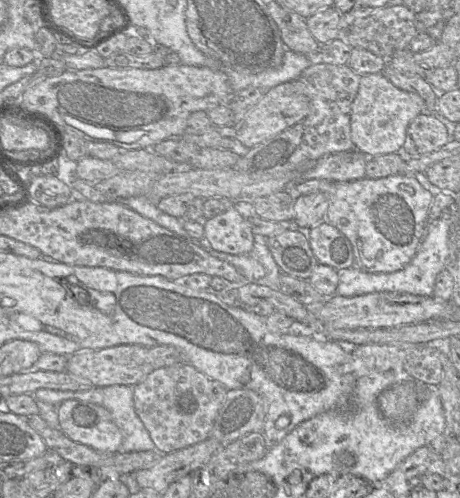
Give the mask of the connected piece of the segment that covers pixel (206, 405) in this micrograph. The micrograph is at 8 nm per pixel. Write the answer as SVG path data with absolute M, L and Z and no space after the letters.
M191 366L161 367L133 386L135 412L148 430L155 449L171 453L207 440L228 389Z

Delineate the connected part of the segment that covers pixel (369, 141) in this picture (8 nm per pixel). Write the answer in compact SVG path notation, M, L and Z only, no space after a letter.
M382 73L362 75L350 117L351 140L354 148L369 157L402 153L408 126L421 113L429 112L420 95L395 86Z

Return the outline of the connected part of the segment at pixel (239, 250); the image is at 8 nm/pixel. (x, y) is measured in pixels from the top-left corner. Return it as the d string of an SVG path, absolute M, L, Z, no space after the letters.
M233 207L212 218L203 219L204 239L208 247L231 255L250 254L254 233L242 210Z

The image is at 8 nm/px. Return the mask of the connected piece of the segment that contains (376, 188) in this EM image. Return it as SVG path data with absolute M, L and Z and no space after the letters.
M409 173L347 182L301 180L288 190L296 197L324 192L329 199L324 222L336 227L350 241L354 254L353 267L373 273L395 272L411 261L420 245L428 211L434 200L414 174Z

